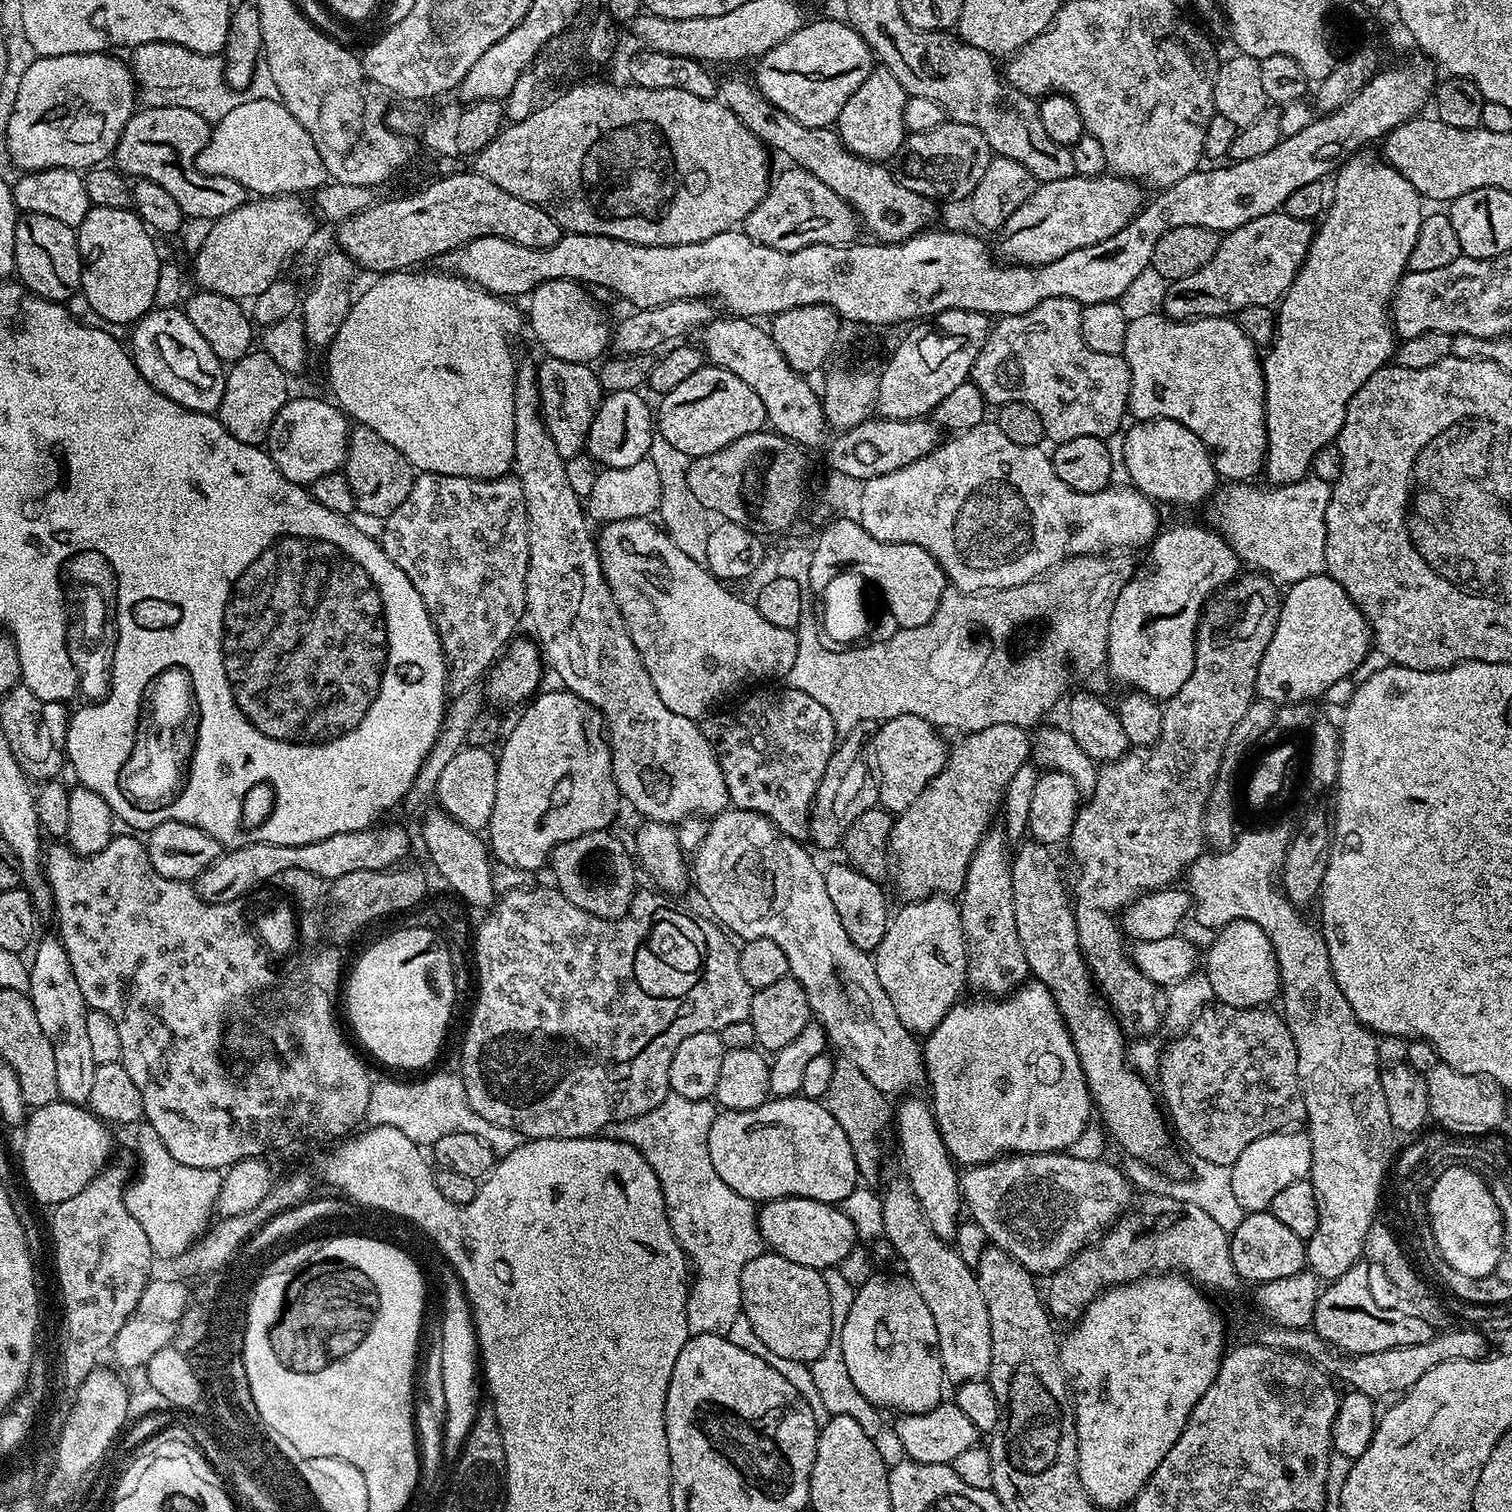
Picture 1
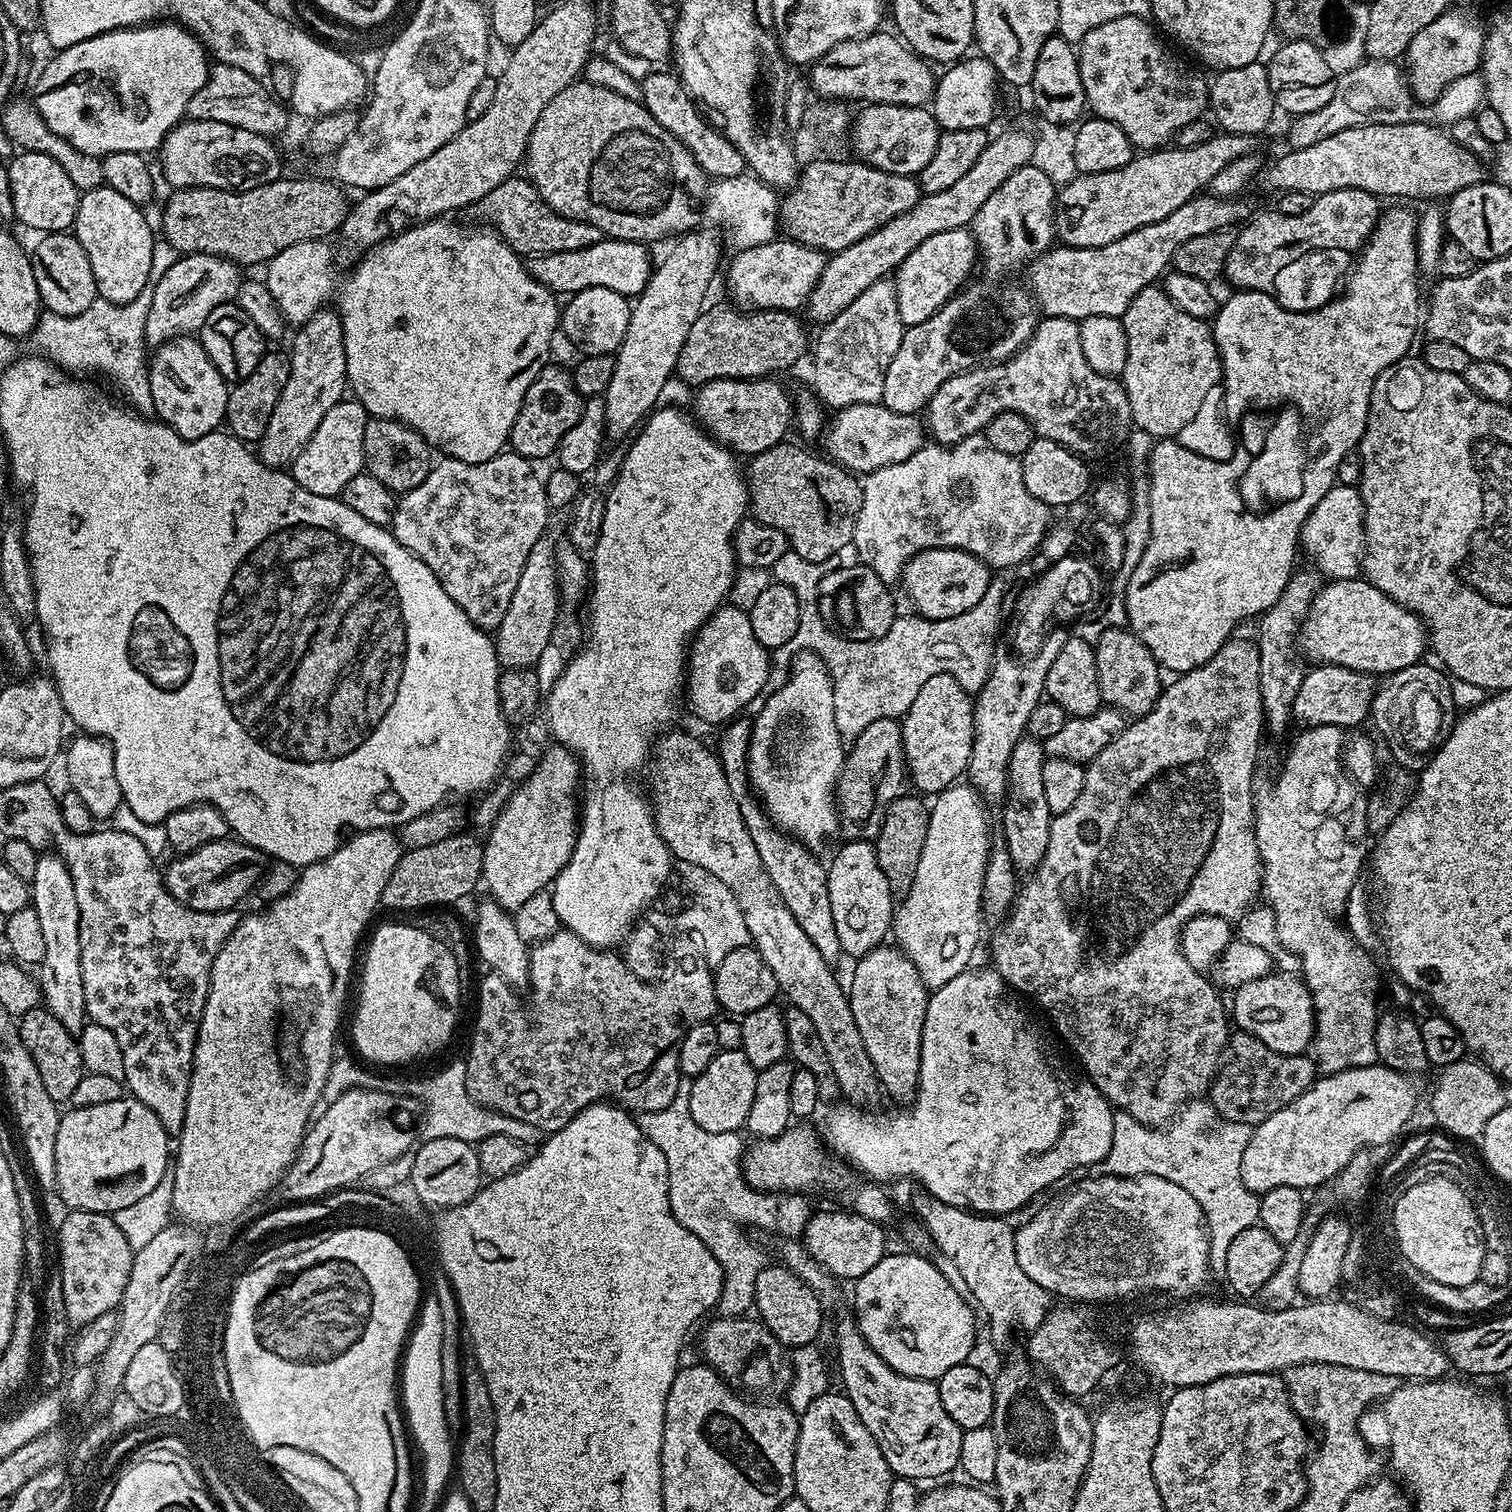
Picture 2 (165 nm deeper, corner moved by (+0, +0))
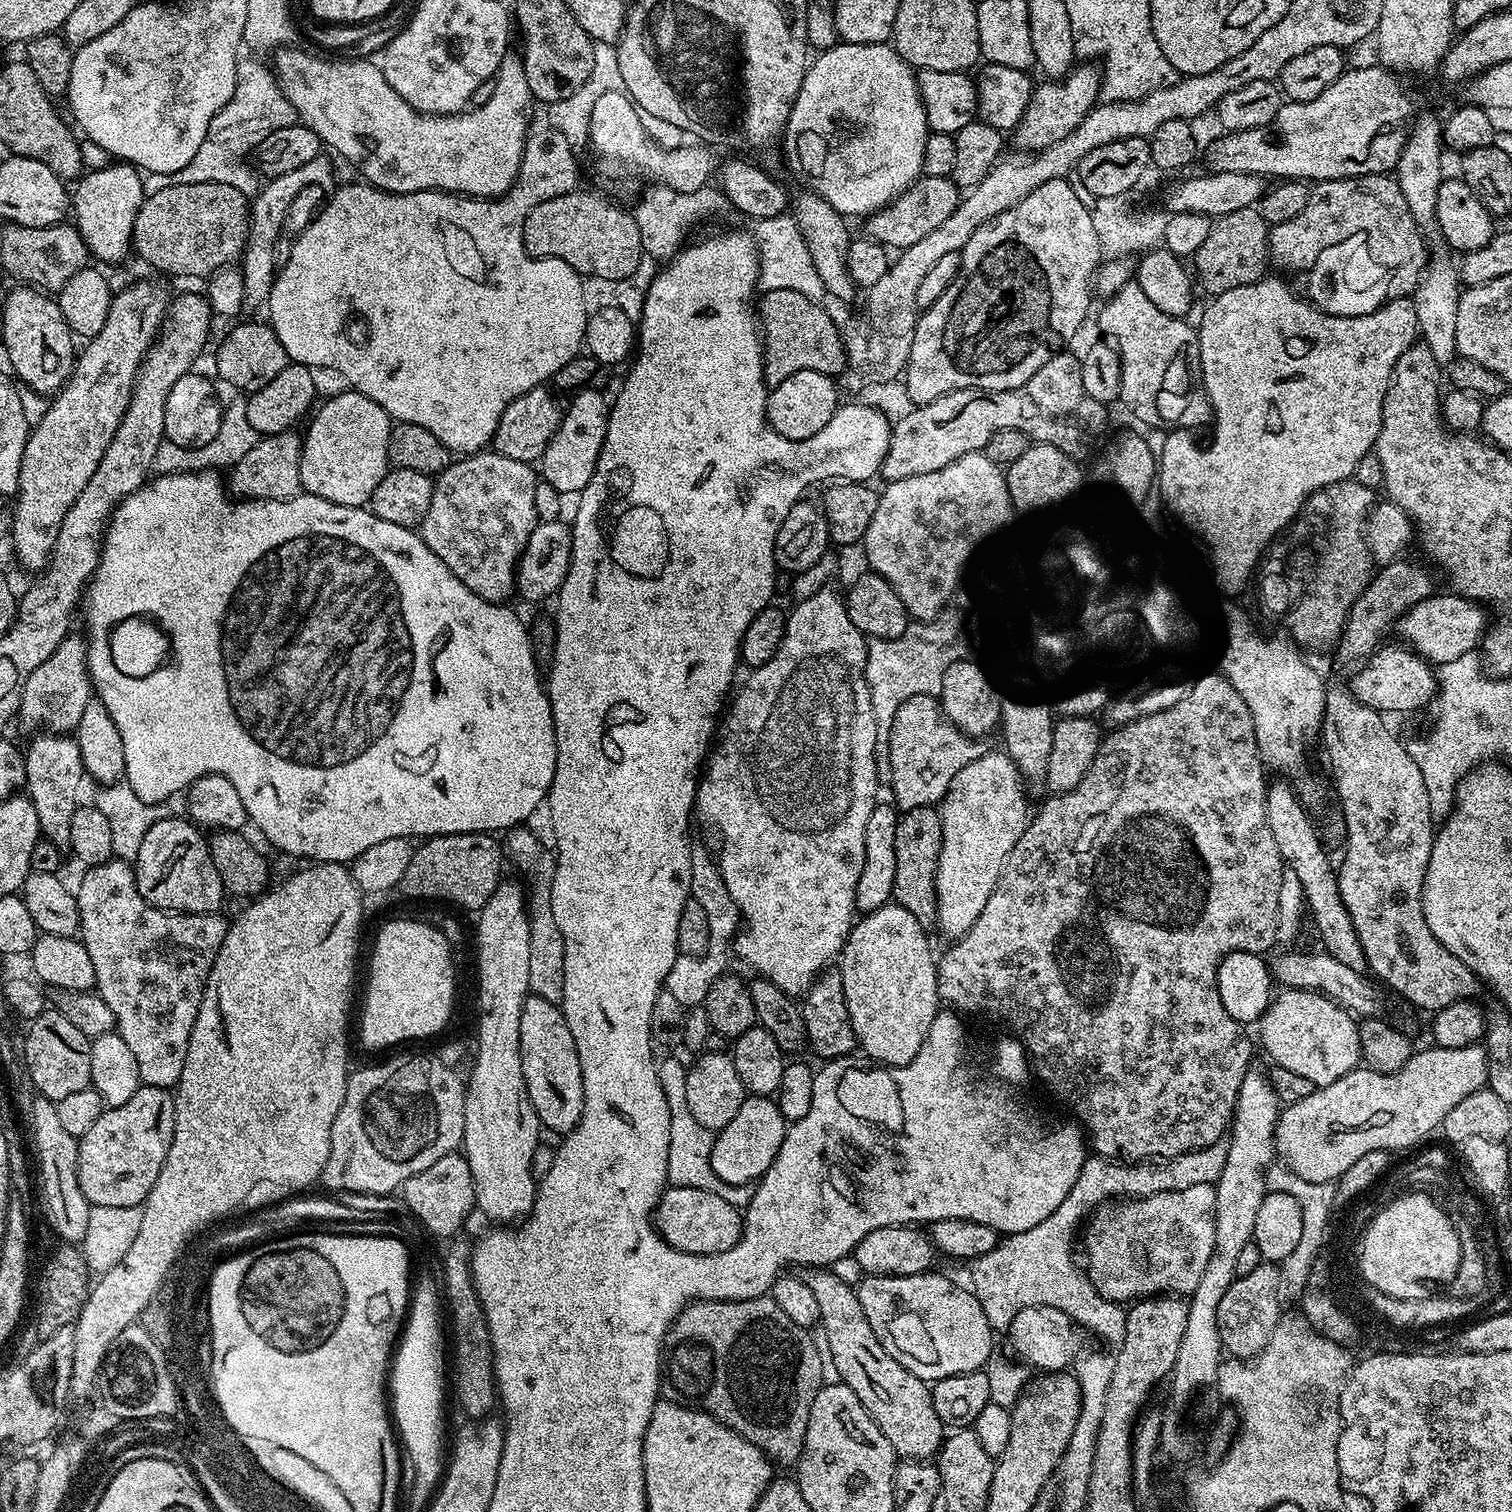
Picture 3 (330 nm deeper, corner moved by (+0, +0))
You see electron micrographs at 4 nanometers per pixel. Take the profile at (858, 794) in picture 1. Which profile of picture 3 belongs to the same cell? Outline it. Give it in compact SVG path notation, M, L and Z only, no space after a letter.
M913 698L897 703L896 713L892 716L892 725L888 728L888 780L892 783L892 796L901 804L901 809L926 808L939 805L948 792L954 774L962 766L970 766L978 757L985 755L984 740L965 736L956 730L955 723L940 711L939 703L927 704L924 698Z

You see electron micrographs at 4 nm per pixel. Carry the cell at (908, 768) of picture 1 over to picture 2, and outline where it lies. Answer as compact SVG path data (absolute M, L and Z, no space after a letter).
M951 672L934 674L920 684L918 698L910 702L910 710L902 717L902 744L904 746L904 762L906 776L917 793L932 792L939 794L951 788L967 773L970 762L970 750L974 746L974 714L973 697L960 685L959 680L952 677Z

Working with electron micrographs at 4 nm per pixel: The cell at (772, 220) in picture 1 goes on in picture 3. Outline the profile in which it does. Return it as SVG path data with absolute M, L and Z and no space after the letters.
M921 175L910 187L895 196L884 208L879 208L863 221L867 239L877 240L889 250L903 250L914 246L914 242L926 238L930 230L938 230L950 214L959 206L962 199L961 189L946 176Z

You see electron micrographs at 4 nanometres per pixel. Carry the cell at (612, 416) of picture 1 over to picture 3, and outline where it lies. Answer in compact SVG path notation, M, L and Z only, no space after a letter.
M595 387L581 388L571 397L572 400L563 409L558 430L554 430L554 438L550 438L550 446L540 455L538 472L543 483L550 485L558 494L572 492L578 494L594 474L594 466L598 462L598 454L602 450L602 442L606 438L608 425L609 401Z

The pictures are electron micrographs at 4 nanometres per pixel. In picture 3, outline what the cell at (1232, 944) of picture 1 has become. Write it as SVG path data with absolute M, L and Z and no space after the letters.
M1289 988L1281 991L1273 999L1272 1003L1269 1004L1265 1010L1263 1016L1258 1021L1258 1029L1260 1028L1260 1044L1268 1051L1268 1056L1277 1065L1277 1069L1285 1072L1293 1072L1295 1076L1301 1076L1302 1078L1310 1078L1310 1082L1318 1088L1325 1088L1330 1082L1338 1082L1338 1078L1342 1078L1346 1074L1350 1074L1356 1068L1361 1067L1362 1057L1360 1055L1360 1026L1357 1017L1353 1013L1349 1012L1348 1009L1343 1008L1340 1004L1336 1004L1330 999L1329 996L1322 996L1319 992L1310 992L1302 988Z

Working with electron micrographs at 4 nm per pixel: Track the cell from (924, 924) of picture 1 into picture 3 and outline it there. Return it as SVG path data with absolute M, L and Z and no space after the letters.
M1003 751L991 752L970 762L970 766L962 766L962 770L954 774L948 792L938 805L940 853L934 881L934 920L937 925L940 923L941 930L951 938L963 936L970 930L970 926L974 926L978 914L982 914L982 906L986 904L986 898L990 898L1010 850L1014 850L1018 838L1022 838L1030 819L1030 812L1024 809L1020 801L1022 777L1019 770Z

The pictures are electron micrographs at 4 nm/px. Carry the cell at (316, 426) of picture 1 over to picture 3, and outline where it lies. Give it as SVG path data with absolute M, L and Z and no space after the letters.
M347 391L330 397L324 405L321 403L315 409L311 419L307 421L308 433L305 431L302 436L304 449L302 450L300 483L303 491L309 496L317 496L326 502L334 502L338 506L358 508L371 501L374 490L378 490L378 482L382 482L382 478L390 470L388 447L394 421L386 414L386 410L382 410L382 406L378 406L378 402L366 398L361 392Z

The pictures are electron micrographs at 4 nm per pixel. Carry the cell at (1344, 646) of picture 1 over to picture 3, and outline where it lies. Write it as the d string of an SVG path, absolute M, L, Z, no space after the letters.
M1433 594L1426 597L1409 609L1398 621L1401 636L1399 639L1433 666L1468 656L1475 648L1477 651L1486 631L1485 609L1477 601L1468 600L1465 596L1447 595Z

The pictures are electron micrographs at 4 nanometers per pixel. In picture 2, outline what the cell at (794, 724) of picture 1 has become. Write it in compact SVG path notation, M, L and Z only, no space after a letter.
M744 718L729 723L720 736L718 755L720 765L726 774L726 782L730 782L730 794L734 794L734 802L738 802L742 822L746 822L746 830L758 850L758 858L762 858L762 866L766 874L770 874L770 882L784 899L784 905L794 914L794 918L806 930L806 938L814 942L814 946L830 962L841 959L838 930L834 930L834 913L830 910L830 890L828 889L828 870L815 851L809 850L799 840L785 834L764 811L759 799L754 795L748 778L748 742L752 734L752 725Z

